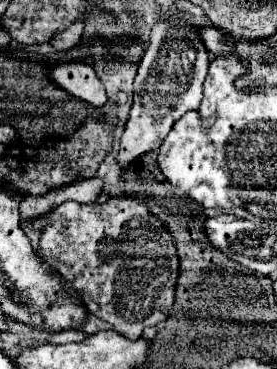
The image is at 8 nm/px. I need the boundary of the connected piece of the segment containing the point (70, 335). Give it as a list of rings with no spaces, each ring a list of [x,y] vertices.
[[[67,330],[58,333],[54,333],[49,338],[51,344],[66,344],[70,342],[82,342],[90,335],[83,331]]]

